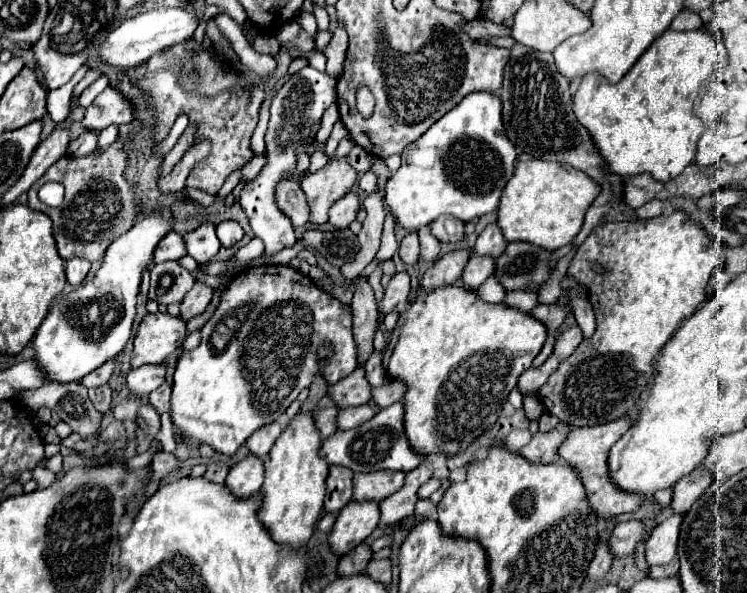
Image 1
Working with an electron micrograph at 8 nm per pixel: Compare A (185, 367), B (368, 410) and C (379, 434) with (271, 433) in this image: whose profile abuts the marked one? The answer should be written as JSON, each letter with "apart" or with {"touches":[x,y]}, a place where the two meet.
{"A":{"touches":[259,428]},"B":"apart","C":"apart"}

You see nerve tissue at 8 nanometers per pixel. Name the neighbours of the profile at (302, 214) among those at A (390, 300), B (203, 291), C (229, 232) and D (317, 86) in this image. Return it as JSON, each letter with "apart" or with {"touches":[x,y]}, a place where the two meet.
{"A":"apart","B":"apart","C":"apart","D":{"touches":[281,209]}}

